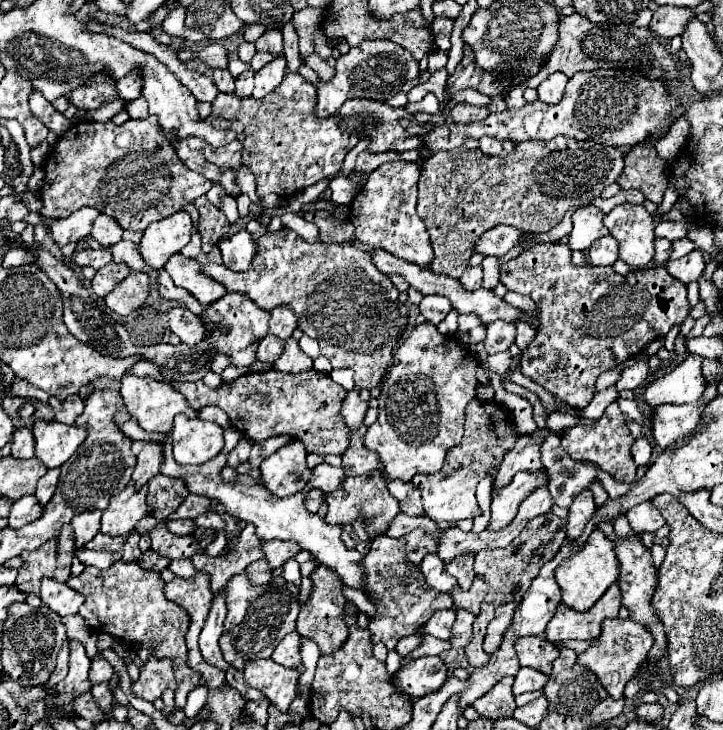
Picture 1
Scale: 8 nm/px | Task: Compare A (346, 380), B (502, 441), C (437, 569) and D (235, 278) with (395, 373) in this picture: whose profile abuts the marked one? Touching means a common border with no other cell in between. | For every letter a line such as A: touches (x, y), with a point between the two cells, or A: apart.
A: apart
B: touches (451, 447)
C: apart
D: touches (391, 362)

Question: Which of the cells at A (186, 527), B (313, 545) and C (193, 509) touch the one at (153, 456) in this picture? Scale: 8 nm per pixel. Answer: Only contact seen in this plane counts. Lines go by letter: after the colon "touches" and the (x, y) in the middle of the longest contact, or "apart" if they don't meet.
A: apart
B: touches (159, 444)
C: apart

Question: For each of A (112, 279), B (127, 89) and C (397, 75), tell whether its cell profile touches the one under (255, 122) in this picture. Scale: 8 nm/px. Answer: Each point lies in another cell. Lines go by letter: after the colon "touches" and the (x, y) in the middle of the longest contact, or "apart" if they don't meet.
A: apart
B: apart
C: touches (342, 104)

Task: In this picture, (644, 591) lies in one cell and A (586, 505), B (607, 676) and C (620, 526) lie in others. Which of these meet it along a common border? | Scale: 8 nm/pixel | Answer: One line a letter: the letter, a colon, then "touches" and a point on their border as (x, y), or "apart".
A: apart
B: touches (648, 631)
C: touches (624, 537)

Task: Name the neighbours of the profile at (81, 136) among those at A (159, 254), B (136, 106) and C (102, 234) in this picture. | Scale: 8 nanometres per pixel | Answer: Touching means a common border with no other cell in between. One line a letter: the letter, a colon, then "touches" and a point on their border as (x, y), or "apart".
A: touches (162, 219)
B: touches (139, 118)
C: touches (114, 219)

